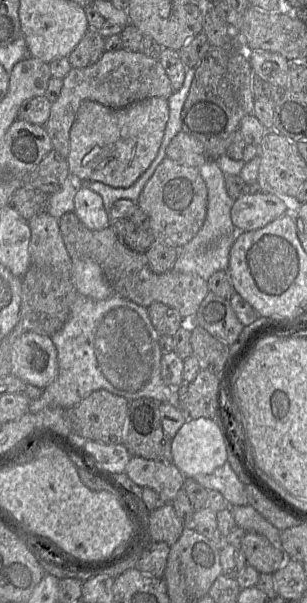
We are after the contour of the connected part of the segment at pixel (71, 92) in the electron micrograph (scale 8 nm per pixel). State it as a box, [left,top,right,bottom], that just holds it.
[44,48,174,160]

